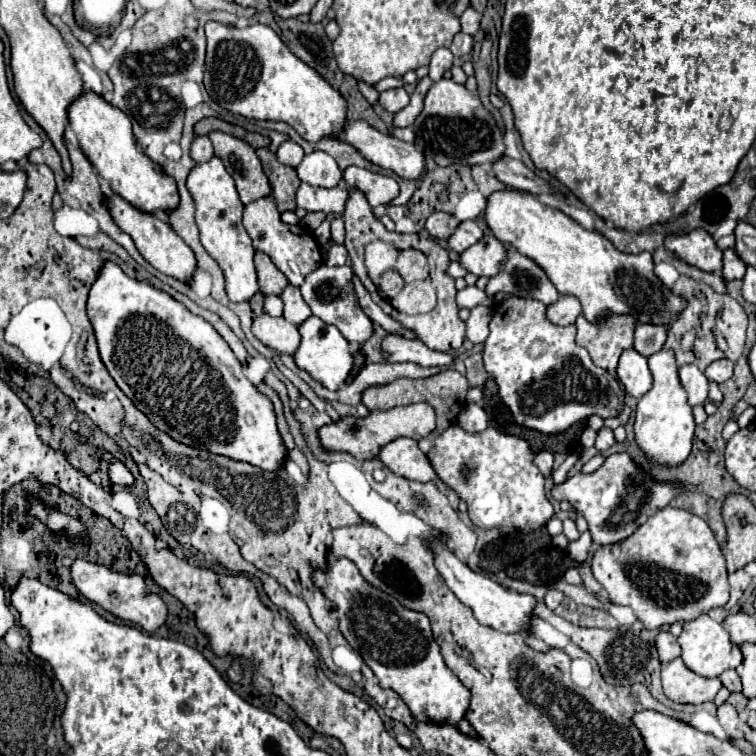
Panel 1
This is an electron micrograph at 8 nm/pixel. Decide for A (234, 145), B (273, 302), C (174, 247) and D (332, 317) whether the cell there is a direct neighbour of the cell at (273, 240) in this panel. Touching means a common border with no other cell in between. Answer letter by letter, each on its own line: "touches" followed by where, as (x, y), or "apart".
A: touches (258, 199)
B: apart
C: apart
D: touches (309, 274)

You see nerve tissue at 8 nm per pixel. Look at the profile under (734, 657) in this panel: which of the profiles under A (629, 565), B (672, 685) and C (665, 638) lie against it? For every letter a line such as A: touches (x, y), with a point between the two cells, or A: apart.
A: touches (696, 617)
B: touches (695, 671)
C: touches (679, 646)

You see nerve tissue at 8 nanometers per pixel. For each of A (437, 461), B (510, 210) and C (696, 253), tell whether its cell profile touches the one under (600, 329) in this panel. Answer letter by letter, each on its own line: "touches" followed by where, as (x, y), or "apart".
A: apart
B: touches (608, 315)
C: apart

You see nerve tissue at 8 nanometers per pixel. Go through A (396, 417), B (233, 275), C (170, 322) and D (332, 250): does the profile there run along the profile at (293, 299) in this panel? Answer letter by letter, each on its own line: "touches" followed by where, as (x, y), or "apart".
A: apart
B: apart
C: apart
D: apart

